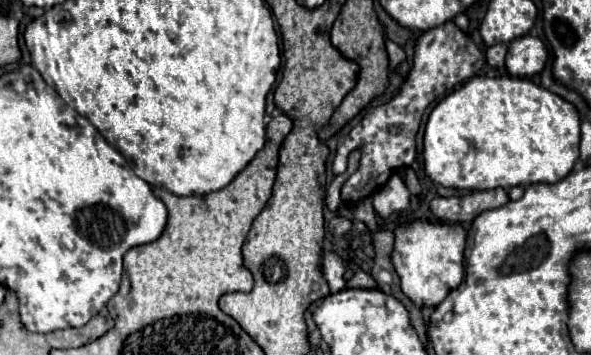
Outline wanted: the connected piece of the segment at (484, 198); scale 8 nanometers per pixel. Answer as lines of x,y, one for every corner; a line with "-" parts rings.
498,187
492,191
474,191
462,197
434,197
430,201
430,209
442,221
464,223
474,221
482,211
502,207
508,201
508,193

